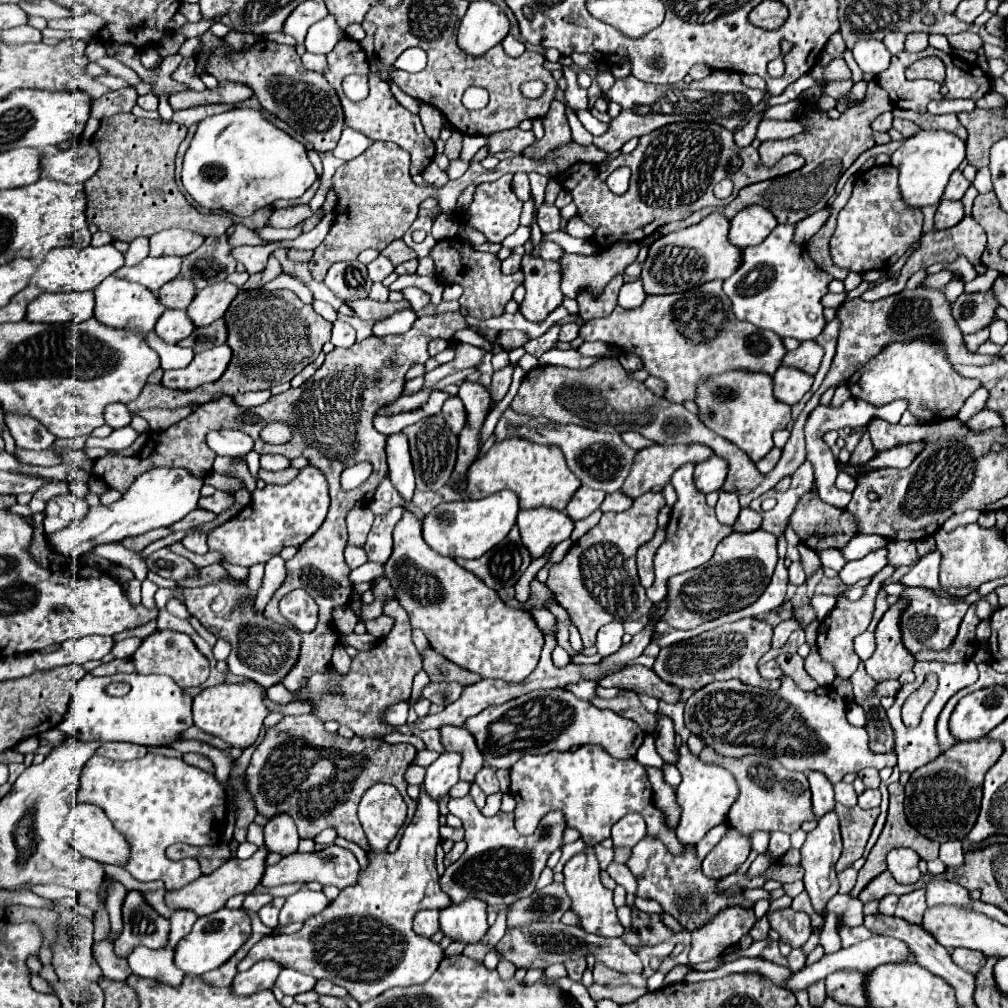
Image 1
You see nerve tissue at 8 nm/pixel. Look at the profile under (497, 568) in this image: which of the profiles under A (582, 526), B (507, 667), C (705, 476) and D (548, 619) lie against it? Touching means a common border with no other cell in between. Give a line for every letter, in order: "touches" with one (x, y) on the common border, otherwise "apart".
A: apart
B: touches (475, 575)
C: apart
D: apart

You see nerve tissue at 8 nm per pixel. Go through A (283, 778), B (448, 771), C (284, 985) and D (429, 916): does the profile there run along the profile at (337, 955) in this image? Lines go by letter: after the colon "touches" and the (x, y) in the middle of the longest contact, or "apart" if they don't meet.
A: touches (362, 796)
B: touches (428, 794)
C: touches (300, 971)
D: touches (413, 919)

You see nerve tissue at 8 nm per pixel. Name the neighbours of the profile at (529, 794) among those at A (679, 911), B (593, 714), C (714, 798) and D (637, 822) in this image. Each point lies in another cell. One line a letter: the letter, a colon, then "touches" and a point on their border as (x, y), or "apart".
A: touches (666, 846)
B: touches (606, 751)
C: touches (678, 838)
D: touches (625, 815)

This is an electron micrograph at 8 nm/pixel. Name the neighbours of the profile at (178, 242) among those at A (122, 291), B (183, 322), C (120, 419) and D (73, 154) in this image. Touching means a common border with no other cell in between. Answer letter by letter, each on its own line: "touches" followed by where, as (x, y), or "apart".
A: apart
B: apart
C: apart
D: apart

